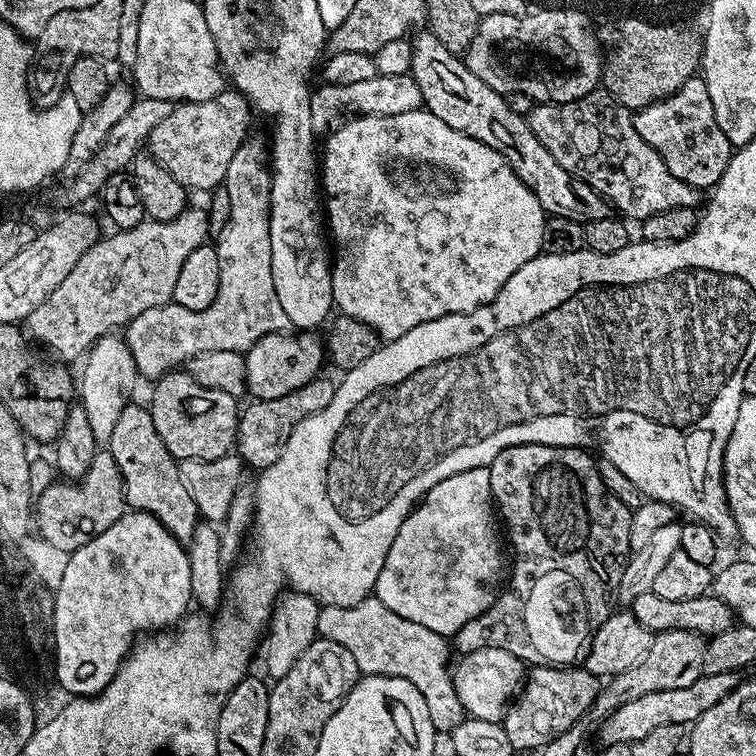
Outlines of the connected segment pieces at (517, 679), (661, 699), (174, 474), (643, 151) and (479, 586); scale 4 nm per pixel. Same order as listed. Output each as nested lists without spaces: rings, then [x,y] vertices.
[[[487,648],[463,653],[460,661],[451,665],[452,685],[458,694],[458,702],[471,719],[501,723],[510,701],[526,679],[526,665],[510,650]]]
[[[727,672],[726,674],[710,674],[699,676],[690,686],[681,686],[679,690],[654,690],[654,694],[642,694],[642,698],[634,698],[634,702],[626,702],[618,706],[606,719],[599,721],[601,745],[606,744],[633,744],[638,738],[646,738],[658,726],[691,726],[696,719],[710,706],[718,706],[726,694],[733,692],[742,682],[739,672]]]
[[[130,402],[122,410],[114,426],[114,434],[110,434],[106,442],[106,450],[114,462],[118,462],[118,470],[122,474],[124,503],[129,509],[158,518],[158,522],[162,522],[176,540],[186,542],[202,517],[194,506],[194,498],[190,498],[190,490],[186,490],[186,482],[182,482],[179,463],[170,450],[166,450],[166,442],[162,442],[154,426],[151,411],[136,403]]]
[[[604,90],[565,104],[536,104],[526,116],[534,138],[554,154],[554,162],[589,184],[621,217],[642,222],[666,210],[696,208],[701,193],[670,174],[666,162],[642,142],[632,118],[633,113]]]
[[[487,467],[450,474],[450,478],[442,478],[438,486],[431,488],[402,522],[398,538],[394,538],[394,546],[390,546],[386,562],[382,562],[375,599],[394,610],[394,614],[402,614],[402,618],[418,622],[418,626],[426,626],[426,630],[434,630],[434,634],[445,638],[455,637],[456,632],[470,622],[470,618],[478,618],[478,614],[486,611],[501,591],[506,556],[500,553],[500,540],[502,544]]]

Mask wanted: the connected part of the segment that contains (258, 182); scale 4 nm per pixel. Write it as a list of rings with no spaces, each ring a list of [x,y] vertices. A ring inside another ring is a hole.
[[[255,138],[244,141],[242,146],[230,158],[230,166],[226,169],[223,185],[230,194],[230,218],[218,237],[220,253],[220,277],[218,278],[218,298],[206,306],[206,310],[186,310],[186,306],[163,304],[154,306],[154,310],[146,310],[138,314],[122,332],[122,339],[128,345],[134,358],[134,366],[141,377],[159,378],[166,372],[177,369],[194,354],[202,354],[202,350],[234,350],[244,354],[266,334],[271,332],[288,332],[290,325],[286,318],[286,310],[282,310],[278,302],[278,293],[274,290],[274,270],[270,258],[270,190],[272,189],[272,173],[269,168],[270,152]]]

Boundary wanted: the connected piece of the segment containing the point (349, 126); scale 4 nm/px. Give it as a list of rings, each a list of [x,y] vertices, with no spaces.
[[[426,110],[410,114],[390,114],[389,116],[353,115],[327,133],[328,140],[322,144],[322,204],[326,209],[326,228],[334,245],[332,270],[332,302],[343,315],[358,318],[375,328],[381,341],[387,342],[402,338],[406,330],[414,330],[414,326],[422,326],[422,322],[430,322],[434,318],[448,316],[451,312],[469,312],[478,306],[488,304],[510,282],[510,274],[514,274],[523,264],[541,255],[544,247],[544,228],[546,213],[543,206],[534,198],[534,194],[510,170],[510,162],[498,154],[486,142],[478,142],[478,138],[470,138],[458,130],[450,130],[442,118],[434,118]]]

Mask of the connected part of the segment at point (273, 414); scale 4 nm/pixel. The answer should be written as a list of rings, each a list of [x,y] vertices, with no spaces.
[[[317,378],[306,382],[304,388],[294,390],[290,394],[282,394],[282,398],[251,401],[248,409],[239,413],[236,421],[235,455],[244,461],[249,469],[263,470],[274,466],[298,422],[302,422],[310,414],[318,414],[318,410],[326,410],[336,393],[337,381]]]

